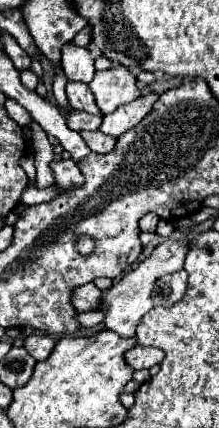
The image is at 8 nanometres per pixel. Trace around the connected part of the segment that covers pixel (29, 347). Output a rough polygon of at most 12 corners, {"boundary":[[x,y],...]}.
{"boundary":[[34,333],[24,339],[24,349],[36,359],[48,359],[56,341]]}

